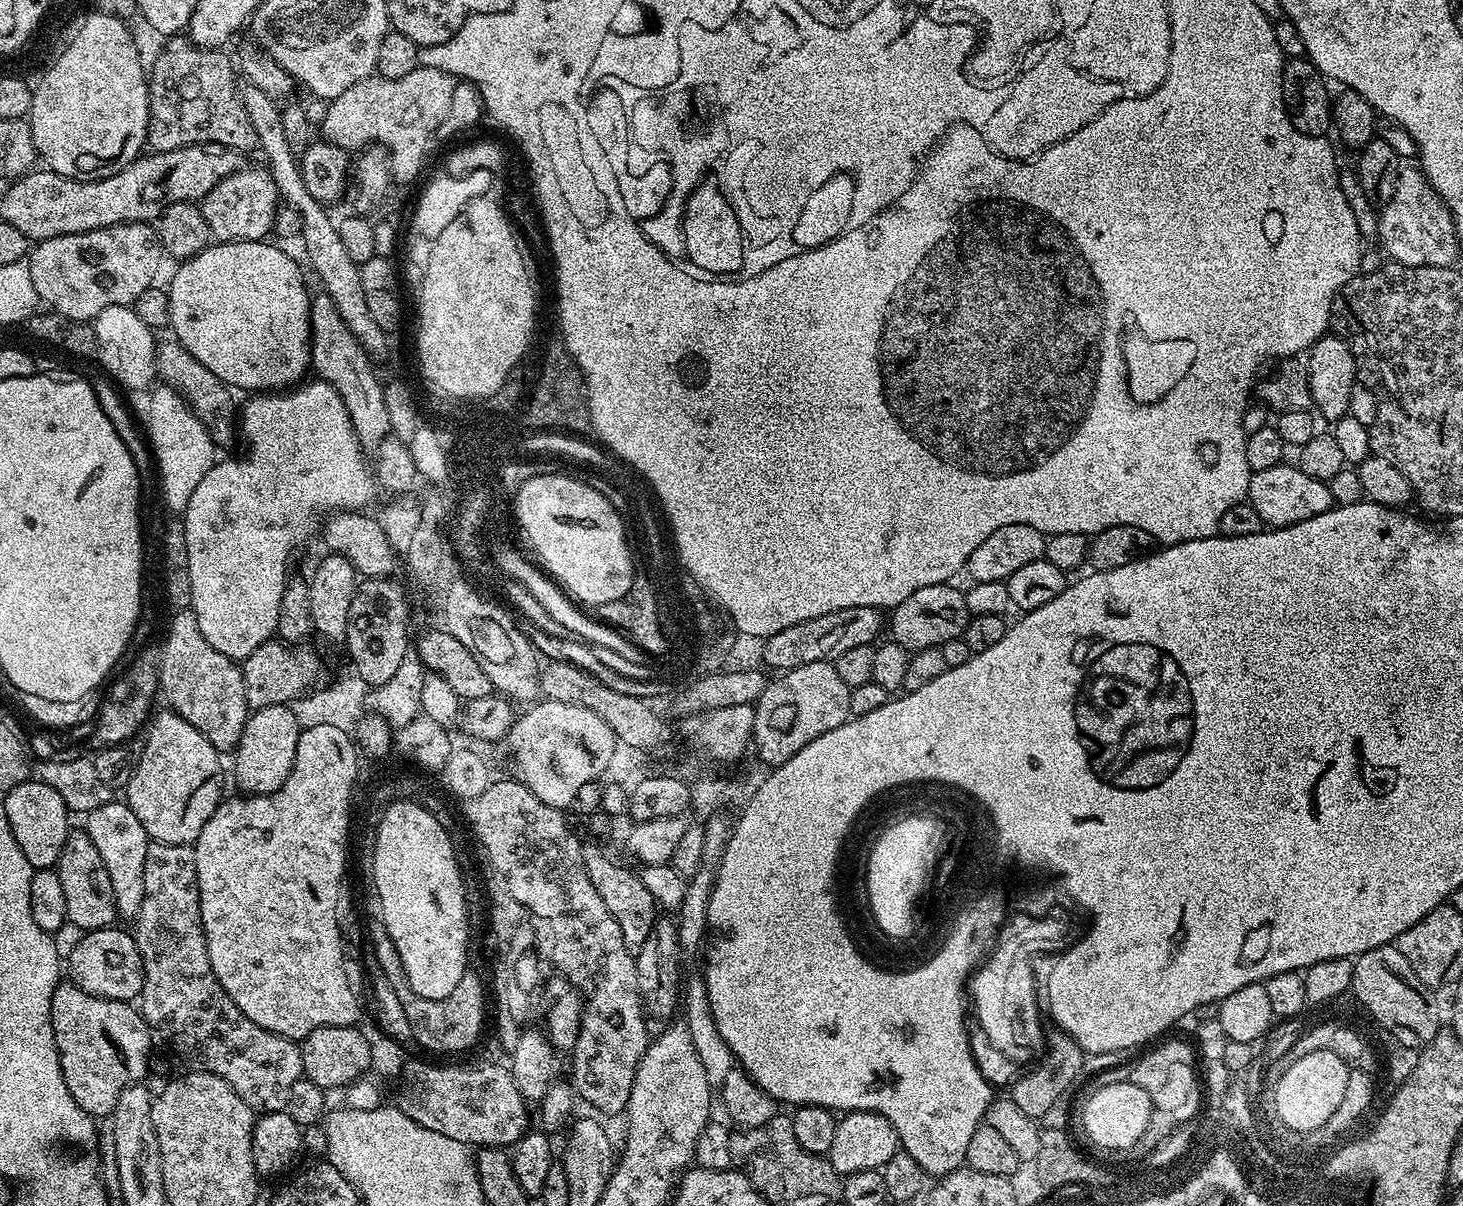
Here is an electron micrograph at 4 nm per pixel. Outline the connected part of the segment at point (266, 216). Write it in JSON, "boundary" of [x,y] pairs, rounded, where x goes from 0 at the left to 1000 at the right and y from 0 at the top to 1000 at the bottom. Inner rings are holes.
{"boundary":[[[165,138],[164,142],[157,144],[157,148],[152,148],[144,161],[136,167],[138,181],[141,181],[141,187],[144,187],[145,199],[155,201],[157,199],[180,199],[183,192],[187,192],[189,185],[189,175],[192,168],[187,148],[183,138]]]}

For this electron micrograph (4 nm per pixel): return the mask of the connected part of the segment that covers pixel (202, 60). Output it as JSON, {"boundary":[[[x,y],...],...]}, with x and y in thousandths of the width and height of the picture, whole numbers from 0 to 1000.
{"boundary":[[[121,28],[111,34],[112,41],[103,53],[101,60],[101,84],[103,85],[103,98],[101,99],[100,122],[104,126],[116,126],[133,119],[151,119],[153,123],[159,123],[161,126],[169,128],[177,120],[176,113],[174,109],[171,98],[164,84],[162,73],[162,57],[152,46],[152,42],[146,40],[136,40],[128,29]]]}

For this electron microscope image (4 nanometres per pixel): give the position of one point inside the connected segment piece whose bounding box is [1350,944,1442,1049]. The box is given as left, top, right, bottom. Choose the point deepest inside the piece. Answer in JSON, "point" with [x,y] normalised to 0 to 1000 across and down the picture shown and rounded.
{"point":[943,809]}

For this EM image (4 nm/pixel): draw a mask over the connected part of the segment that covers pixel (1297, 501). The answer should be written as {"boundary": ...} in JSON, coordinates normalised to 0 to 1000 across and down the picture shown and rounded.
{"boundary":[[[876,383],[868,390],[856,391],[852,412],[852,417],[860,423],[863,433],[867,438],[878,438],[887,433],[893,433],[893,430],[901,430],[901,426],[906,426],[906,423],[912,420],[910,408],[906,399],[895,396],[895,393],[890,393],[885,384]]]}

